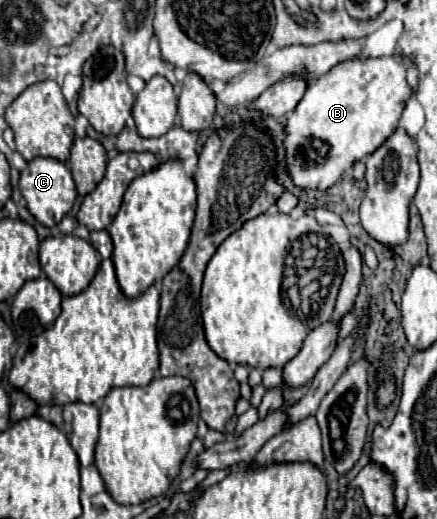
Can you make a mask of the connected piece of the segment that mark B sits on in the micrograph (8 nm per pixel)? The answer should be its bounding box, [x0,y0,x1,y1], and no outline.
[285,57,413,191]

